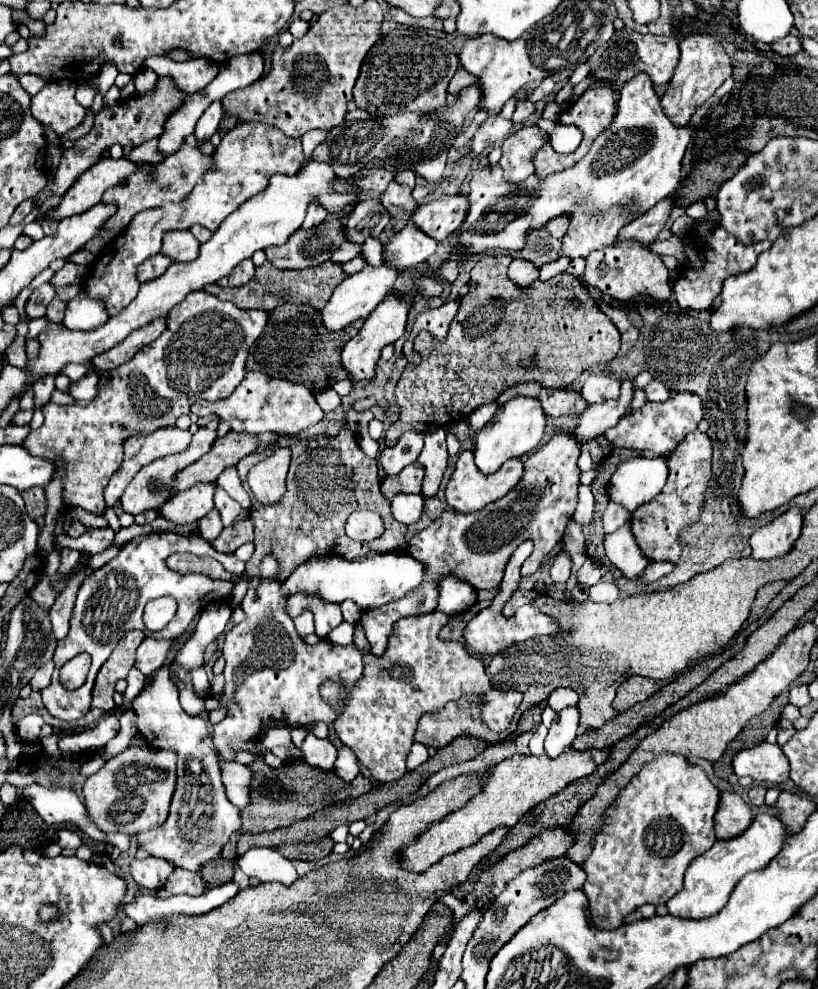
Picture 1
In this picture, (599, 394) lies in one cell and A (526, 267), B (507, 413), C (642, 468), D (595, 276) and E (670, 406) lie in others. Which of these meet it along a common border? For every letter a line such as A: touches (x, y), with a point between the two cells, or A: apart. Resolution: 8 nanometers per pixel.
A: apart
B: apart
C: apart
D: apart
E: apart

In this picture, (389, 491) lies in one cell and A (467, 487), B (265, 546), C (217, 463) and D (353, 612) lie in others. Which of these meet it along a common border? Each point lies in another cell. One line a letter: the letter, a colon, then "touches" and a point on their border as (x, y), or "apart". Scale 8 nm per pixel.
A: apart
B: touches (382, 493)
C: apart
D: apart

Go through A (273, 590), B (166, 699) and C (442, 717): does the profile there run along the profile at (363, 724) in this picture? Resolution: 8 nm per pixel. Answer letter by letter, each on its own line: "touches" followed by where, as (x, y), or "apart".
A: touches (362, 674)
B: apart
C: touches (479, 704)

